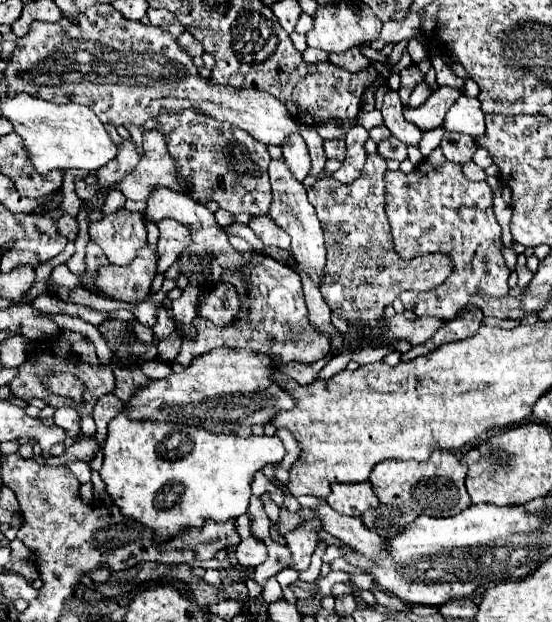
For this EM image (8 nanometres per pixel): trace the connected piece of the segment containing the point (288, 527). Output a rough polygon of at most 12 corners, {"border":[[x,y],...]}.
{"border":[[280,505],[280,535],[300,527],[304,519],[298,511]]}

